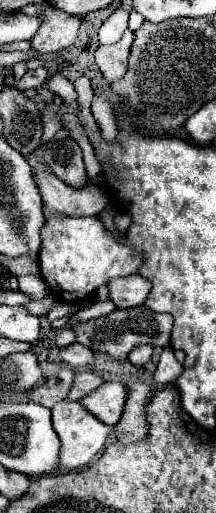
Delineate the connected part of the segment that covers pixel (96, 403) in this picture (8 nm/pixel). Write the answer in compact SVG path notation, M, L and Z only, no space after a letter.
M107 381L93 393L81 399L81 403L105 425L117 425L127 401L127 387L123 383Z

